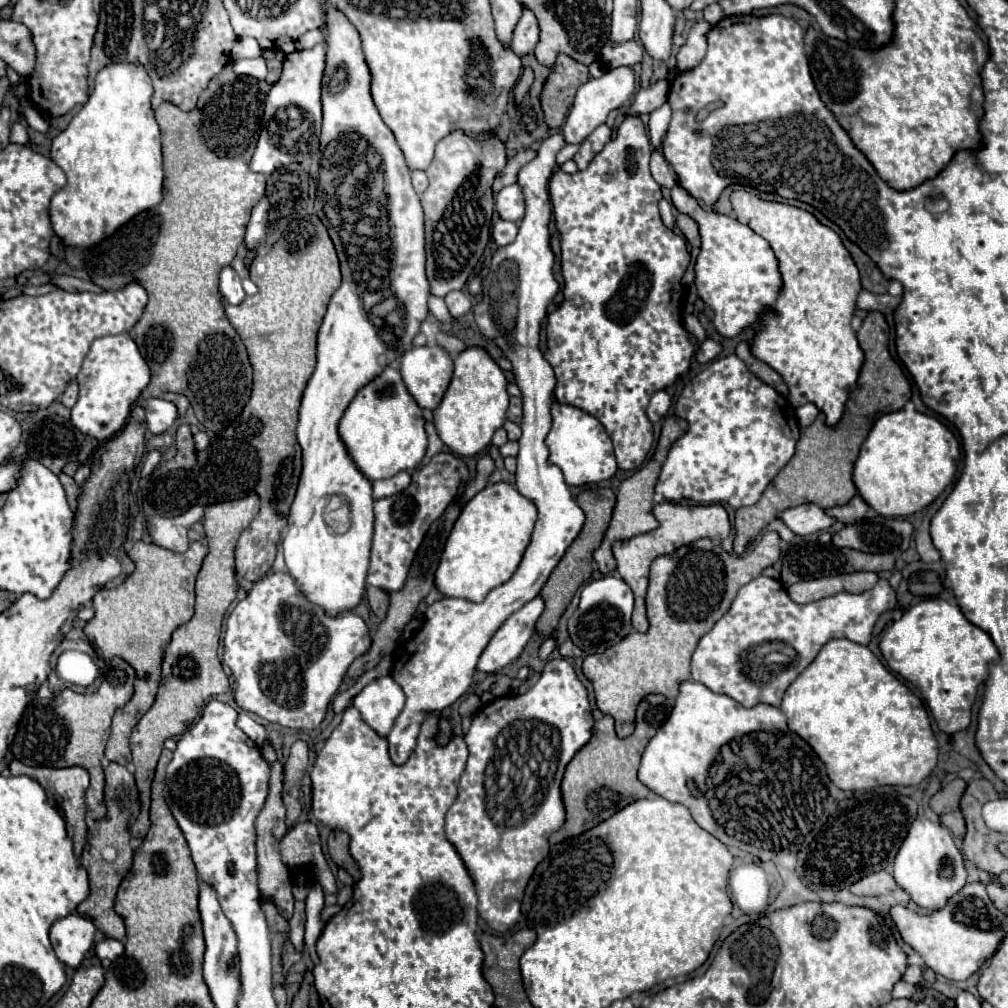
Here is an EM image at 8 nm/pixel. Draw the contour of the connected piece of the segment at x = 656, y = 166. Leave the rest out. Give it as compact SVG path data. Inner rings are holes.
M654 151L650 159L650 171L654 180L661 186L671 189L677 182L675 175L663 155Z

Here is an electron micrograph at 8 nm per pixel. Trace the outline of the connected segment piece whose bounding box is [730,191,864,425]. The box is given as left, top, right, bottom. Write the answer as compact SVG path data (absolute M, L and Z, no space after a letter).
M734 191L730 201L738 221L748 225L754 233L758 233L770 243L774 255L780 261L780 273L784 279L784 287L778 295L778 301L770 311L772 317L762 317L754 325L758 333L752 341L752 355L768 363L774 371L782 375L784 383L790 389L788 399L792 407L798 409L806 403L814 403L818 409L826 413L826 425L836 425L842 417L844 403L850 391L856 387L856 379L864 361L864 353L858 345L856 331L850 327L850 319L856 309L856 297L862 289L858 267L848 249L844 247L840 235L830 227L822 225L812 213L798 209L794 205L764 201L748 191Z

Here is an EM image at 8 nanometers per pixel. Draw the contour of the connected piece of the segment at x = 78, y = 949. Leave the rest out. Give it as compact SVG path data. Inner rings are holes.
M70 913L50 927L50 943L56 957L68 967L78 967L82 963L86 951L94 943L94 935L94 923L78 913Z

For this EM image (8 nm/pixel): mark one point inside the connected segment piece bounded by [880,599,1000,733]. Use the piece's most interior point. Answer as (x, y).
(933, 645)

